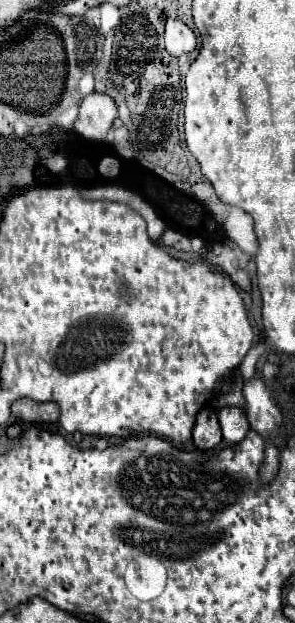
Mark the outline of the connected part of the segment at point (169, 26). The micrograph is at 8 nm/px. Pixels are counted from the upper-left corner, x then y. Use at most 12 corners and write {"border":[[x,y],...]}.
{"border":[[179,19],[165,23],[165,49],[171,55],[191,53],[195,33]]}

